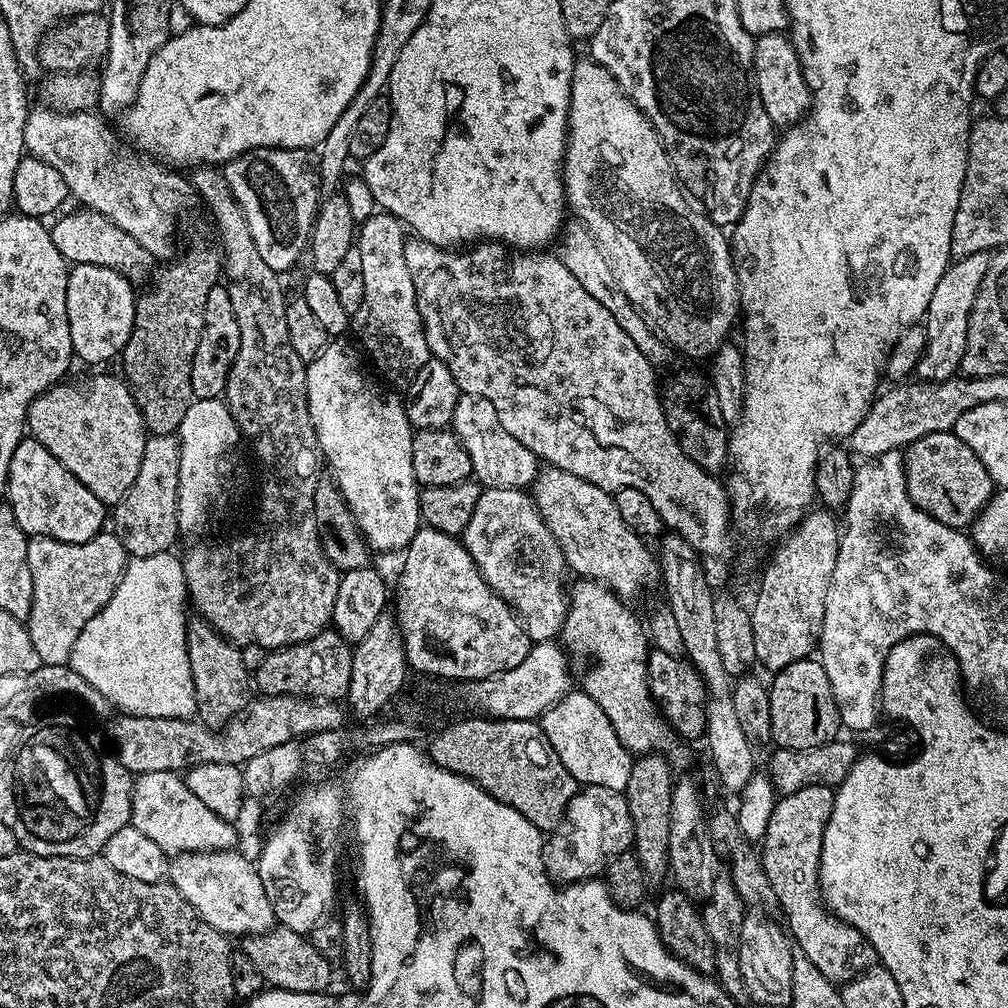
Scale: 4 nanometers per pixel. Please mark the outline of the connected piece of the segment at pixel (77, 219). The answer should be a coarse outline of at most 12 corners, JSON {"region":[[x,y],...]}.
{"region":[[91,210],[50,228],[69,265],[106,266],[134,286],[154,264],[126,230]]}

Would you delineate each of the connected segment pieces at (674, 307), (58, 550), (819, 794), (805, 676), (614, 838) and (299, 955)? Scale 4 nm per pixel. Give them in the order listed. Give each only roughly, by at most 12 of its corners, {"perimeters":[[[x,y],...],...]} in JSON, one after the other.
{"perimeters":[[[591,58],[564,199],[673,349],[740,316],[729,237]],[[112,530],[29,539],[41,664],[69,663],[128,559]],[[835,791],[780,796],[762,859],[799,951],[843,986],[874,946],[818,900]],[[819,659],[771,677],[770,726],[779,747],[810,750],[841,735]],[[584,786],[544,841],[553,884],[599,877],[632,848],[623,792]],[[275,927],[242,951],[268,988],[327,993],[333,961]]]}

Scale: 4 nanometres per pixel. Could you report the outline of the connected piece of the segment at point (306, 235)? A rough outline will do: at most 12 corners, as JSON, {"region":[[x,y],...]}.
{"region":[[251,148],[222,173],[284,274],[322,200],[317,153]]}

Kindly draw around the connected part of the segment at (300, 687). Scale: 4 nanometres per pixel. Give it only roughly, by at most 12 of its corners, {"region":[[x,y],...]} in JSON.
{"region":[[325,630],[269,651],[265,696],[340,702],[353,645]]}

